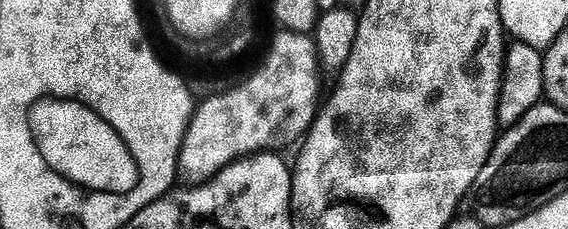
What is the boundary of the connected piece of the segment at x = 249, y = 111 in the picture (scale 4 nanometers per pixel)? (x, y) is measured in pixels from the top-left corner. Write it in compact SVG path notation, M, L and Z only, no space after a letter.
M279 30L277 34L274 40L269 40L268 46L271 49L269 62L266 67L261 67L262 71L258 71L257 79L253 79L253 83L247 83L245 87L241 87L241 91L236 91L225 99L215 99L213 103L207 103L201 115L198 115L197 121L192 121L191 128L184 137L185 152L178 155L178 170L181 178L187 179L187 184L207 183L225 167L238 162L239 159L266 153L271 149L282 149L278 147L286 147L289 143L297 144L309 132L320 109L318 101L320 64L317 48L310 35L297 35L284 30Z

